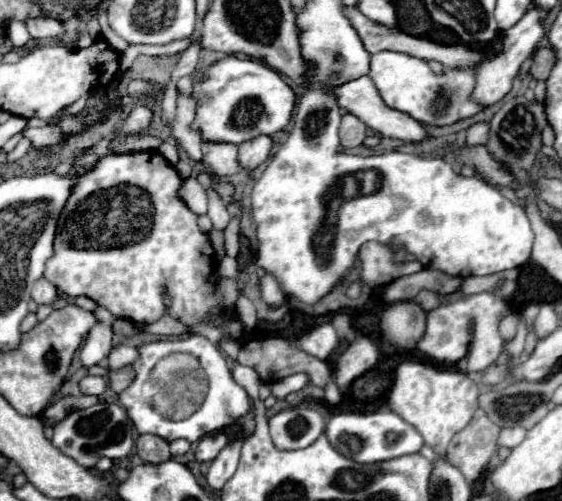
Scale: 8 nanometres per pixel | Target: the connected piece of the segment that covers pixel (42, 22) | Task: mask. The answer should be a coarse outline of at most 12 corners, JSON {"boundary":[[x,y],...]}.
{"boundary":[[27,18],[31,38],[63,38],[61,22],[47,18]]}

